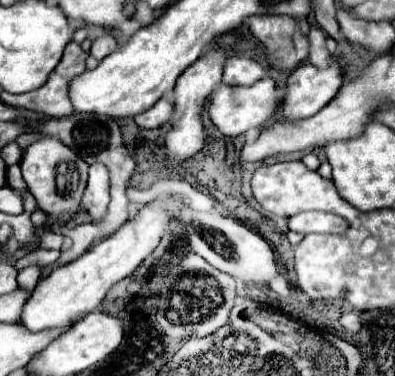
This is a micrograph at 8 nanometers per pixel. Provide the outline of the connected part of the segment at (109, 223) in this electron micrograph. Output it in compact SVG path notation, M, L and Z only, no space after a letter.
M71 114L67 118L49 118L49 120L43 120L39 124L33 126L33 132L43 132L43 134L49 134L49 136L55 136L57 140L61 140L63 144L67 144L79 158L83 158L87 164L95 164L95 162L101 162L109 168L111 172L111 202L109 202L109 210L107 210L107 216L103 218L103 222L99 224L81 224L81 226L75 226L75 228L68 228L60 224L49 224L48 228L56 233L62 235L71 236L73 238L73 246L69 250L65 250L59 258L59 264L67 264L67 262L73 262L75 258L79 258L93 242L97 240L103 240L111 234L115 234L119 230L121 224L127 222L129 218L129 212L127 212L127 206L129 206L129 200L125 196L125 188L129 184L129 178L133 176L133 168L135 168L135 162L129 154L129 150L125 148L123 144L123 138L121 138L121 130L117 126L117 122L109 116L95 116L95 114Z

